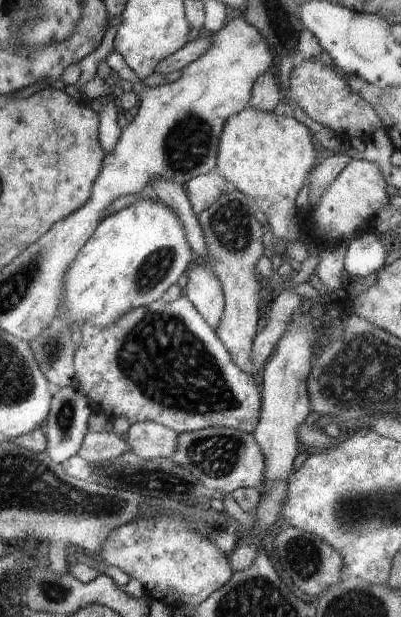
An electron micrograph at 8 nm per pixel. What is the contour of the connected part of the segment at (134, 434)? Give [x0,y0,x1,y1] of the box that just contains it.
[124,422,179,460]

